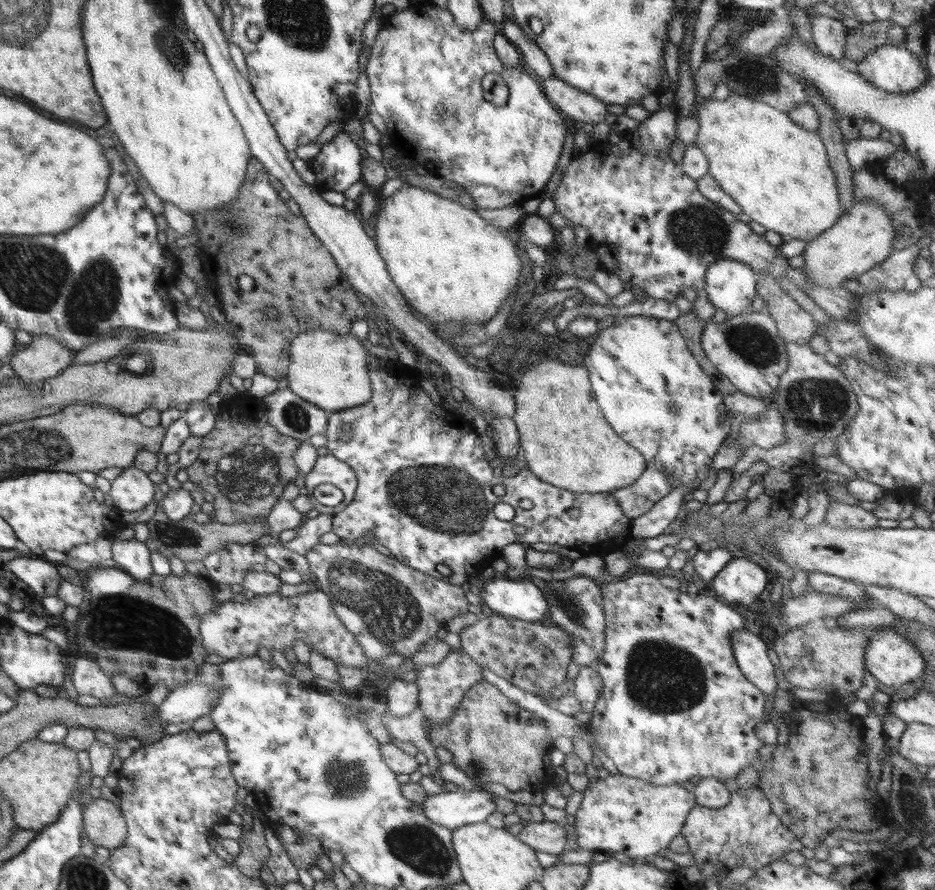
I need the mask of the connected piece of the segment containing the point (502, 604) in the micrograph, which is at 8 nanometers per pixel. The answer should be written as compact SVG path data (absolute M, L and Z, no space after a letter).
M493 578L484 584L480 601L504 617L541 622L549 612L544 592L528 579Z

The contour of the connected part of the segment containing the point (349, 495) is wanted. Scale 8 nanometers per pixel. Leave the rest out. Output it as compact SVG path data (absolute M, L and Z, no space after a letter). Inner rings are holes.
M328 453L324 456L318 456L314 468L306 475L304 486L308 489L307 497L312 502L314 509L318 510L319 514L331 514L334 516L342 509L346 508L347 504L354 498L358 484L356 471L338 460L336 456ZM320 484L334 484L342 490L344 499L341 503L334 507L324 506L314 498L314 488Z

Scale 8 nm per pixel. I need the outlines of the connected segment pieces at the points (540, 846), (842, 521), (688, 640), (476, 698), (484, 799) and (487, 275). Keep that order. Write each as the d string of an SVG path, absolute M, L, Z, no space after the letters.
M557 822L528 823L517 835L524 844L546 854L562 854L567 851L568 832Z
M838 501L828 505L824 521L834 528L878 527L878 517L872 511L866 511L858 505L849 505Z
M636 573L626 578L619 578L608 581L602 586L602 607L605 617L605 632L603 637L603 652L596 661L596 670L600 674L603 683L603 692L598 696L593 708L593 715L589 721L592 727L591 733L594 735L594 741L602 750L602 753L614 762L618 772L628 777L640 777L648 783L654 785L669 784L689 784L694 776L700 778L718 778L718 780L730 780L735 778L748 766L759 766L760 748L764 748L765 743L754 733L755 727L766 715L764 706L766 706L765 696L758 688L754 687L747 679L740 677L738 667L736 666L733 644L731 637L739 631L748 631L746 626L746 616L736 612L728 603L723 600L715 599L710 594L690 594L678 591L678 588L668 588L663 586L658 580L659 577L652 573Z
M479 681L462 696L454 716L444 726L423 723L430 747L444 747L454 755L454 766L479 784L499 782L510 790L543 792L555 780L550 764L553 737L546 722L516 702L512 702L496 687L495 681Z
M462 788L430 795L421 806L430 821L451 831L465 824L485 821L496 810L494 793Z
M414 186L403 187L390 198L384 198L380 195L378 195L378 198L380 201L379 210L372 219L376 220L375 243L379 255L384 260L390 277L393 279L394 283L396 283L400 292L405 296L407 302L411 306L414 306L420 314L424 314L430 322L434 322L436 326L446 327L446 324L454 324L454 326L462 326L462 328L464 328L466 324L472 324L472 326L483 327L485 323L492 320L492 317L496 316L496 314L502 310L502 304L506 302L506 298L508 298L514 290L519 289L518 284L520 284L523 264L516 253L517 247L506 237L504 230L487 222L484 218L480 217L476 211L469 210L452 200L441 198L432 192L421 190Z

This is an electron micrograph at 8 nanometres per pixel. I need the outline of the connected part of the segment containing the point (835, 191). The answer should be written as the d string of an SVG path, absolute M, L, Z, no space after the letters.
M730 92L725 100L711 98L697 104L694 117L699 123L699 134L694 145L702 150L708 160L708 174L720 183L751 220L785 239L797 238L808 243L832 228L843 214L837 179L830 169L827 151L817 132L797 126L786 112L734 92Z

